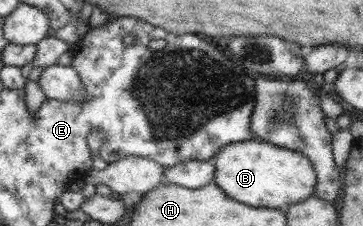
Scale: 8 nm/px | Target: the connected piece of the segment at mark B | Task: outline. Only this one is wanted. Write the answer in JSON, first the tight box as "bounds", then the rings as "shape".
{"bounds":[209,139,315,209],"shape":[[[257,139],[221,145],[209,159],[215,185],[231,199],[249,207],[284,209],[313,196],[315,170],[299,152]]]}

